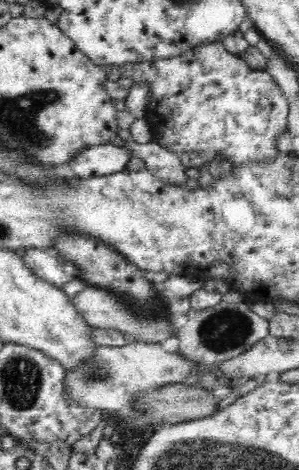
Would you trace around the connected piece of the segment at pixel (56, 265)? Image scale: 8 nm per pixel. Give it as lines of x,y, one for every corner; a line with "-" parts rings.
30,248
25,251
22,259
27,270
31,270
39,280
59,289
65,287
69,281
79,279
75,275
67,275
63,271
63,263
61,263
59,256
51,255
47,250

